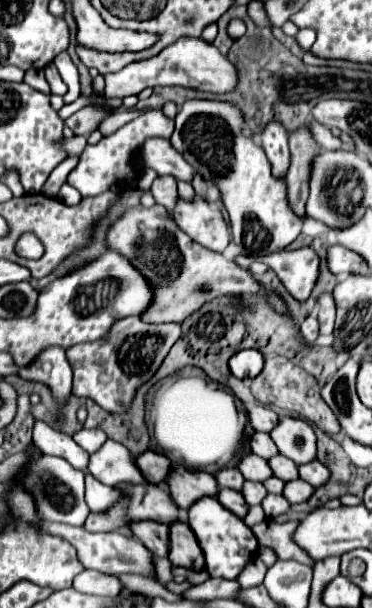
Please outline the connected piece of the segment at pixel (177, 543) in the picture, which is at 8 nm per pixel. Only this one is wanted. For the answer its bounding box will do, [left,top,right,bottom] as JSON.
[168,519,204,569]

